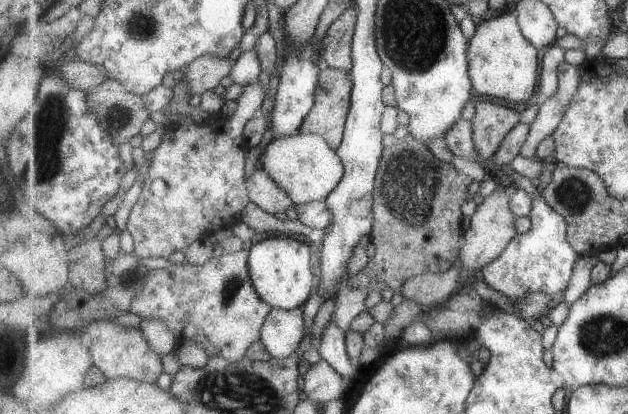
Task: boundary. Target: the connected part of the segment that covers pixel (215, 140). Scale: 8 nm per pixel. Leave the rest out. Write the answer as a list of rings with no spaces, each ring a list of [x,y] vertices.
[[[253,82],[244,86],[242,95],[236,100],[236,111],[224,122],[205,126],[184,126],[173,123],[166,127],[165,135],[153,151],[151,168],[143,180],[143,188],[127,220],[127,230],[132,235],[134,252],[141,258],[155,256],[167,259],[174,252],[187,250],[193,242],[210,238],[215,228],[232,227],[241,221],[241,212],[252,200],[245,180],[245,158],[250,150],[245,140],[247,123],[258,113],[267,90],[263,84]]]

